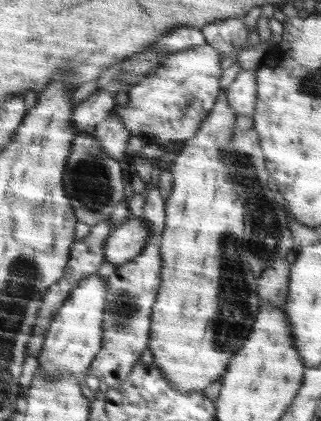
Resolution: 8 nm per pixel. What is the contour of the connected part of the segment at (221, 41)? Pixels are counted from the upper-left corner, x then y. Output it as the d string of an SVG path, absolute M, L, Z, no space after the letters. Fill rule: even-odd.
M217 19L213 24L207 24L200 30L204 34L204 40L221 52L224 58L247 42L248 27L244 19Z

